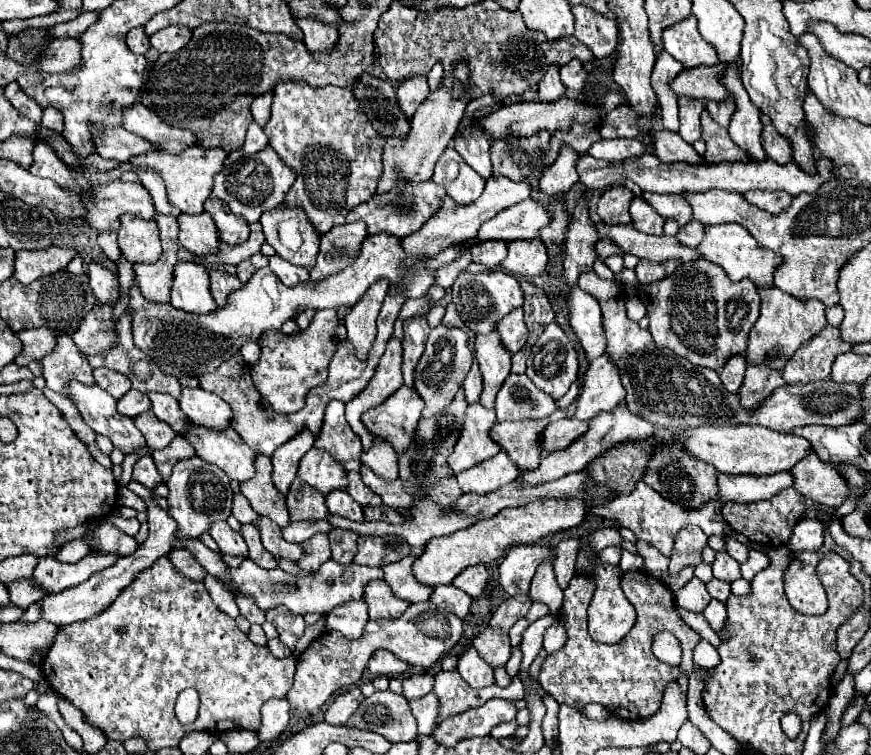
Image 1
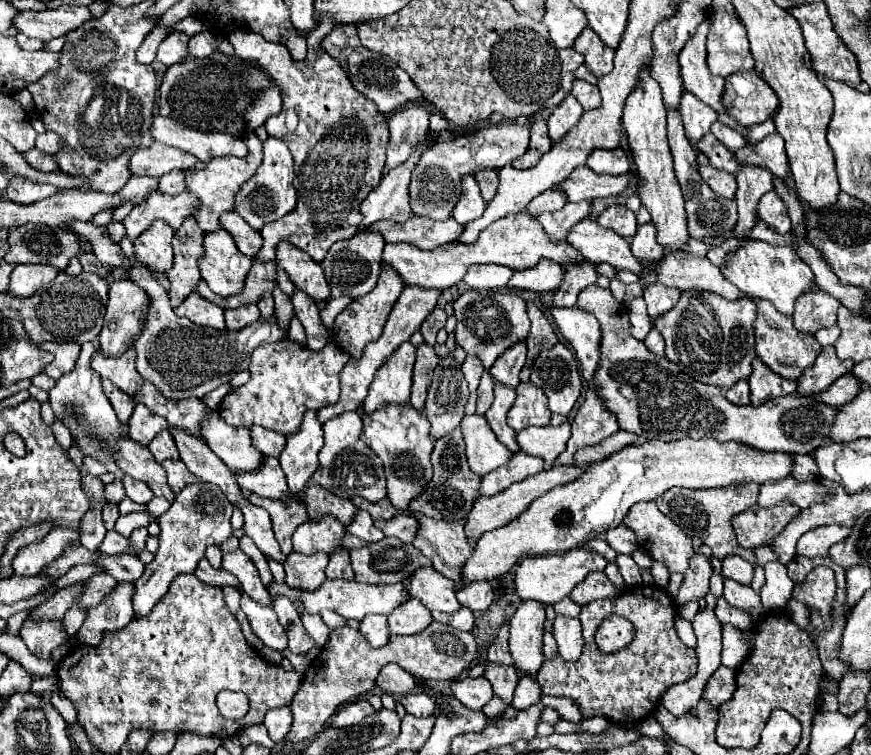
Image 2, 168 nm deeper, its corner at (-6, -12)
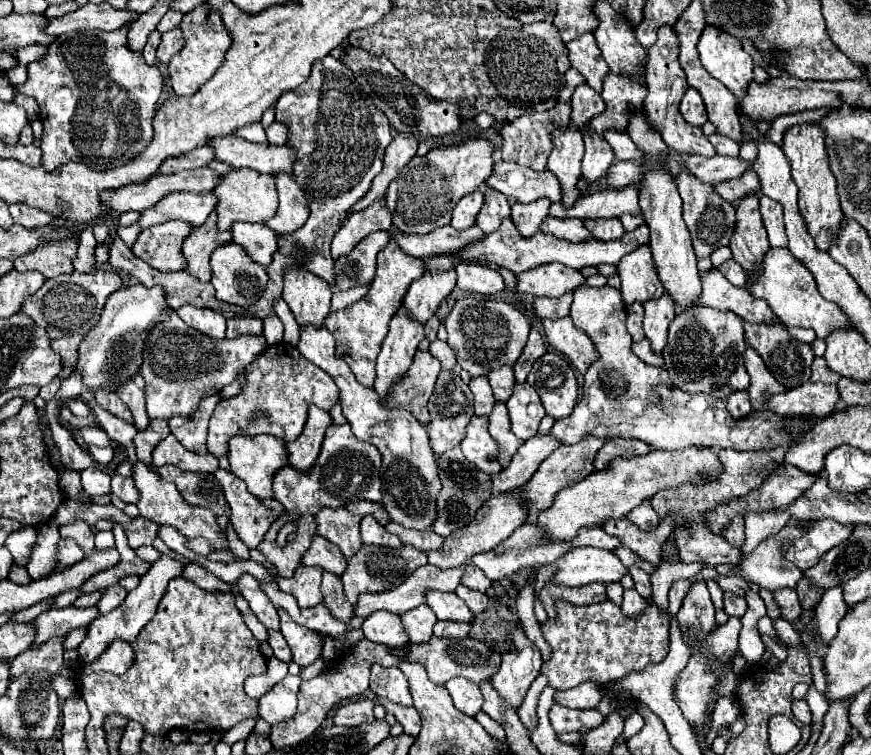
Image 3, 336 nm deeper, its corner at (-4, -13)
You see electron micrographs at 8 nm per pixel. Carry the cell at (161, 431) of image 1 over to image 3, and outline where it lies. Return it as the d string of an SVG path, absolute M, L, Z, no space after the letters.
M167 436L165 440L161 440L153 450L153 466L159 468L163 464L173 464L189 472L213 472L219 466L213 454L207 454L207 456L193 454L185 450L181 442L177 442L173 436Z

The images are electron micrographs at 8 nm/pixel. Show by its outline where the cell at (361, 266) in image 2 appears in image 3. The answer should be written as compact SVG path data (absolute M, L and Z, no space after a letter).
M373 232L365 236L355 248L335 260L335 290L349 290L355 286L369 286L375 278L375 260L379 250L389 242L389 232Z

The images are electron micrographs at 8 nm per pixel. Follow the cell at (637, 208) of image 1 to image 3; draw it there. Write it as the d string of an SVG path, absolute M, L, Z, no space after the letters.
M645 244L637 246L625 258L621 258L619 278L621 278L623 302L627 306L633 302L647 302L651 298L661 298L661 294L665 292L653 264L651 250Z

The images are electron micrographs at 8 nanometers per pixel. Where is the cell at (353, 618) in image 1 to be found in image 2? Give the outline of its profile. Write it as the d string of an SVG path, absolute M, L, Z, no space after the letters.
M371 615L361 621L359 631L365 635L369 645L373 647L383 647L389 641L389 627L387 627L387 617L385 615Z

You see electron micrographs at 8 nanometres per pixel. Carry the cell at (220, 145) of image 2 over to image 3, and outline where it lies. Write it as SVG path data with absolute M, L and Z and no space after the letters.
M239 136L211 138L207 142L215 152L215 160L225 162L233 168L253 168L257 172L291 172L293 168L293 150L287 146L269 146L269 144L253 144Z

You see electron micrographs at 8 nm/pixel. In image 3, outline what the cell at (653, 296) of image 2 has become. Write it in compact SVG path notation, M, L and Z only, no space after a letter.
M663 294L661 298L649 300L643 306L645 306L643 318L645 336L651 340L653 352L661 352L667 342L667 328L675 318L675 302L669 294Z

